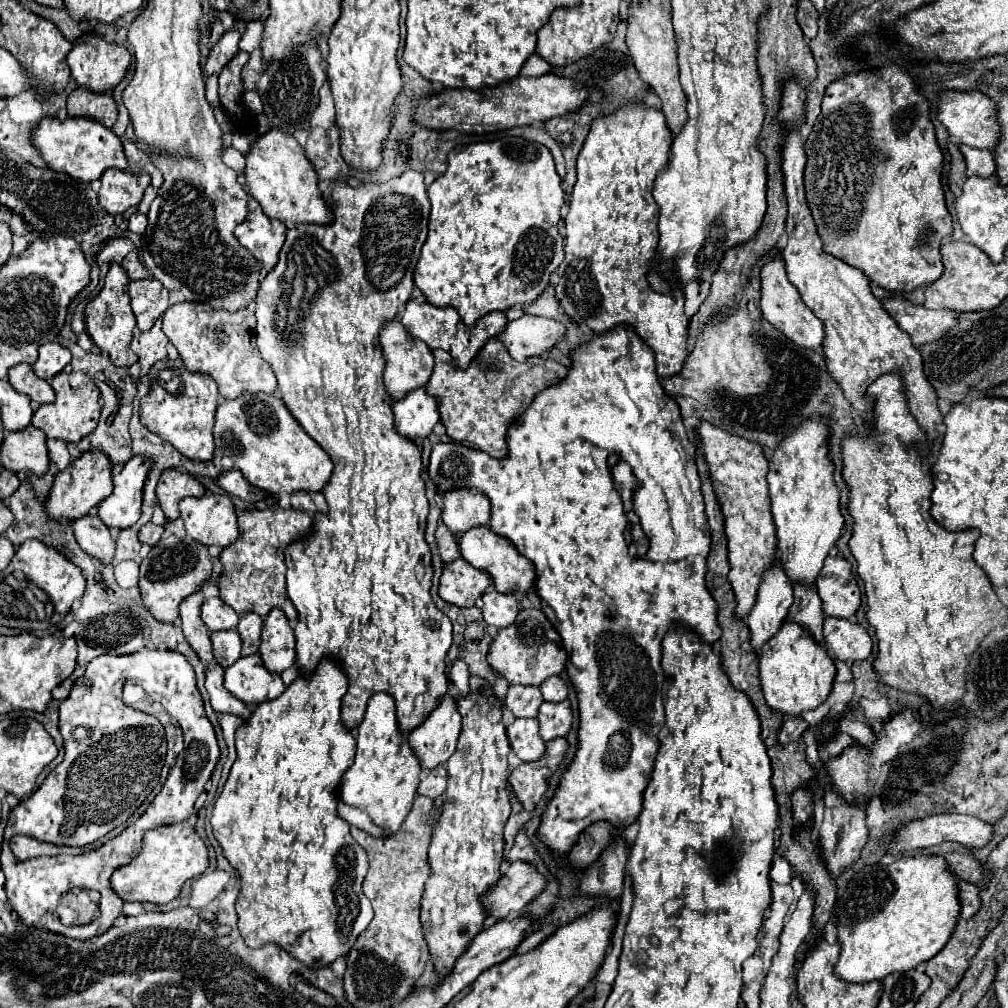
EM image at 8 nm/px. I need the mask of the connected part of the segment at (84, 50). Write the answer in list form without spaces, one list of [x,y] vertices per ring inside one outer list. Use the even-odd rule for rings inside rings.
[[[86,35],[84,39],[78,39],[74,43],[66,61],[68,61],[68,67],[70,67],[74,81],[80,87],[86,87],[94,93],[108,93],[126,77],[132,55],[128,53],[128,49],[124,49],[116,43],[106,43],[100,35]]]

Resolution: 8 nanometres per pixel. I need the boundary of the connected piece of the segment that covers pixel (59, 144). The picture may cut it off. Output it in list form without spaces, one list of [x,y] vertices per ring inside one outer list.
[[[44,117],[40,125],[34,129],[32,143],[40,151],[40,155],[46,159],[48,167],[54,171],[62,171],[72,175],[80,181],[94,181],[100,179],[102,173],[110,167],[126,171],[128,161],[122,147],[122,139],[112,131],[102,127],[100,123],[92,119],[72,119],[58,121],[54,117]]]

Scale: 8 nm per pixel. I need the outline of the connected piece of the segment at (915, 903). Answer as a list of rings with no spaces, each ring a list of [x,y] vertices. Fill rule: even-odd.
[[[934,855],[900,857],[890,865],[866,865],[856,871],[844,893],[838,897],[834,915],[840,943],[840,959],[834,965],[834,975],[846,983],[882,981],[890,973],[906,973],[910,969],[916,969],[920,963],[926,963],[950,939],[960,915],[956,875],[948,875],[944,859]]]

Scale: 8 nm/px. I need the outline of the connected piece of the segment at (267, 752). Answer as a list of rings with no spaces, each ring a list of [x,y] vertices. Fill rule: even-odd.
[[[324,659],[324,663],[320,663],[320,667],[316,669],[316,675],[312,675],[312,679],[304,679],[302,675],[298,675],[298,679],[278,699],[256,705],[256,709],[252,711],[252,717],[244,725],[240,725],[236,731],[236,755],[238,757],[230,769],[230,777],[224,785],[220,797],[216,799],[212,815],[208,819],[212,825],[214,837],[222,847],[224,857],[238,871],[238,877],[240,877],[240,895],[236,899],[236,913],[238,913],[238,929],[240,929],[244,943],[252,949],[258,949],[266,943],[276,943],[284,951],[288,951],[296,961],[304,963],[310,969],[322,969],[322,967],[332,965],[338,957],[346,957],[348,951],[352,949],[352,945],[356,943],[358,935],[368,927],[368,923],[372,921],[372,915],[374,915],[368,897],[362,893],[362,881],[368,871],[368,857],[366,857],[364,849],[352,839],[348,823],[344,823],[344,819],[340,819],[336,815],[338,785],[340,785],[344,771],[352,765],[354,751],[356,751],[356,739],[340,721],[340,703],[346,693],[346,687],[348,687],[348,677],[340,669],[340,665]]]

